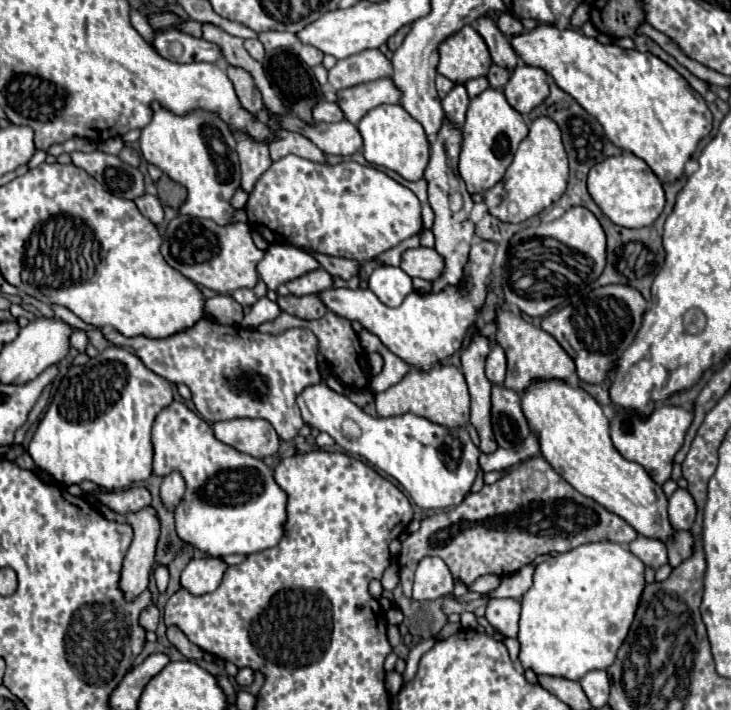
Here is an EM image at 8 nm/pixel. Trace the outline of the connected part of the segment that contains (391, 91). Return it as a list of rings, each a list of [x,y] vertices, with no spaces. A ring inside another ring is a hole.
[[[390,78],[358,84],[346,90],[336,92],[336,104],[344,112],[344,118],[352,124],[358,124],[360,118],[380,104],[398,104],[400,92],[396,90]]]

